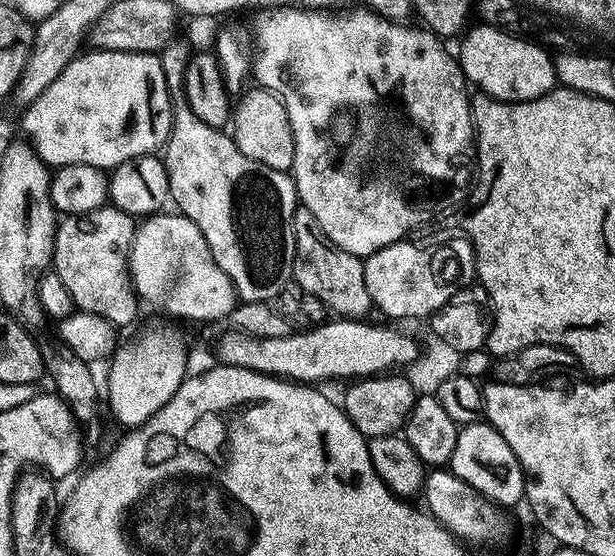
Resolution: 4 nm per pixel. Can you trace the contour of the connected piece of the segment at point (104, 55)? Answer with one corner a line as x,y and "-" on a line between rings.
95,48
94,53
89,51
83,52
81,55
69,61
64,67
64,71
60,71
60,75
56,75
56,79
52,79
50,84
37,98
25,106
26,114
22,117
22,127
20,129
26,132
29,144
32,146
39,159
47,167
61,167
64,165
91,165
103,171
112,171
120,163
130,161
133,157
144,157
154,155
165,146
167,139
170,137
170,128
172,127
172,111
170,110
170,94
171,86
165,79
162,70
161,56
152,53
125,53
124,51
116,51
115,49

